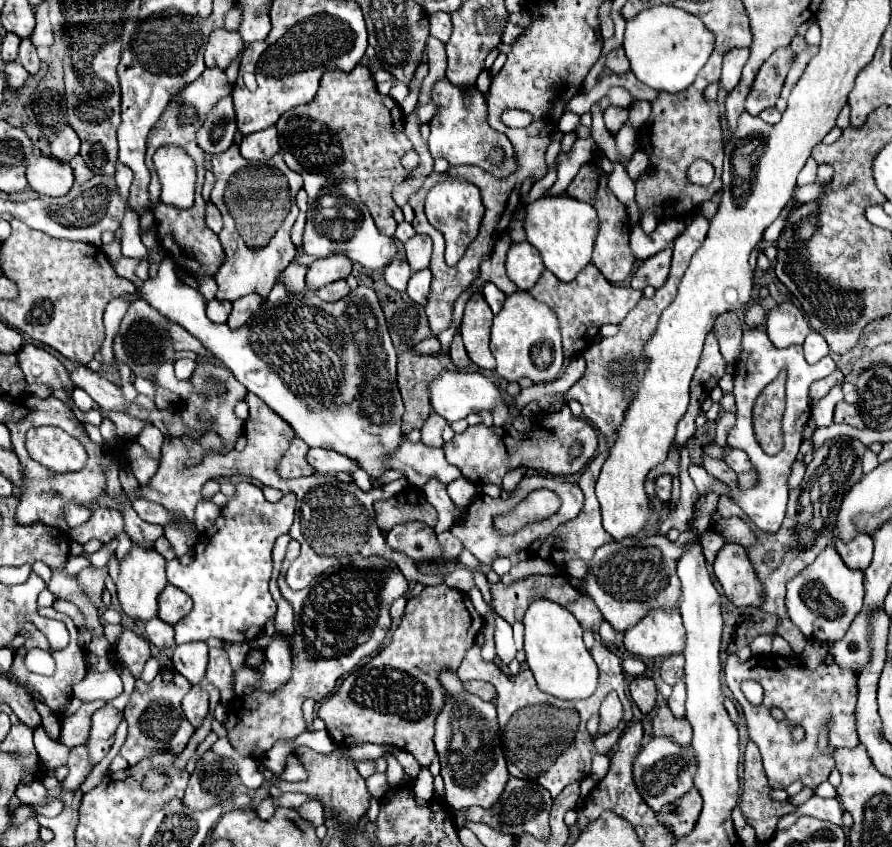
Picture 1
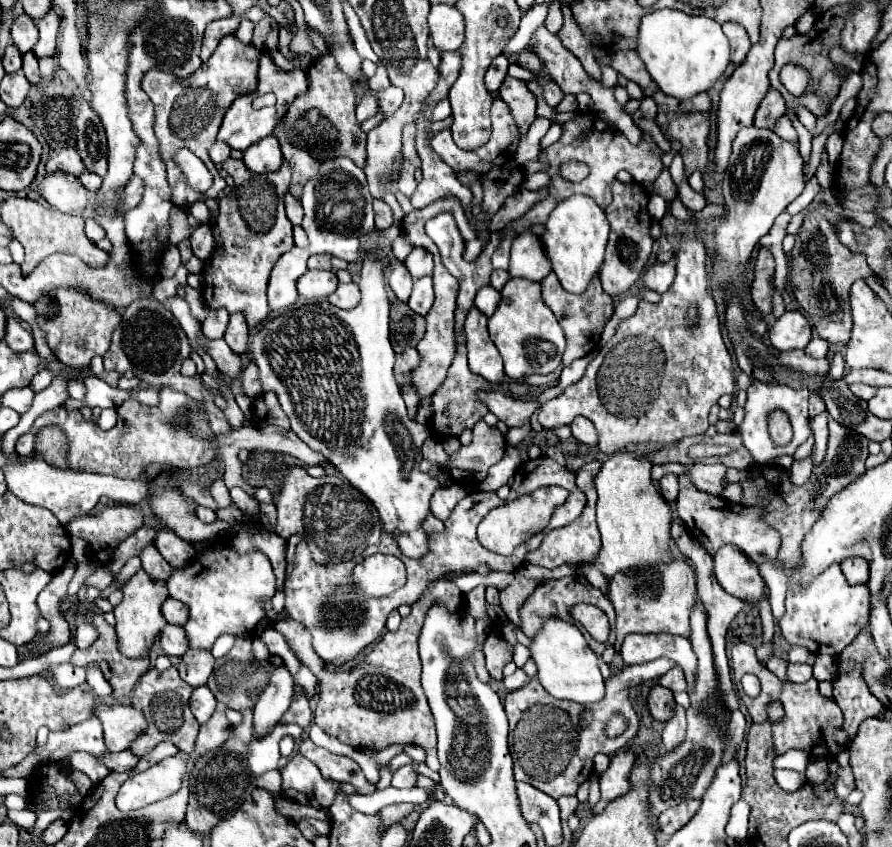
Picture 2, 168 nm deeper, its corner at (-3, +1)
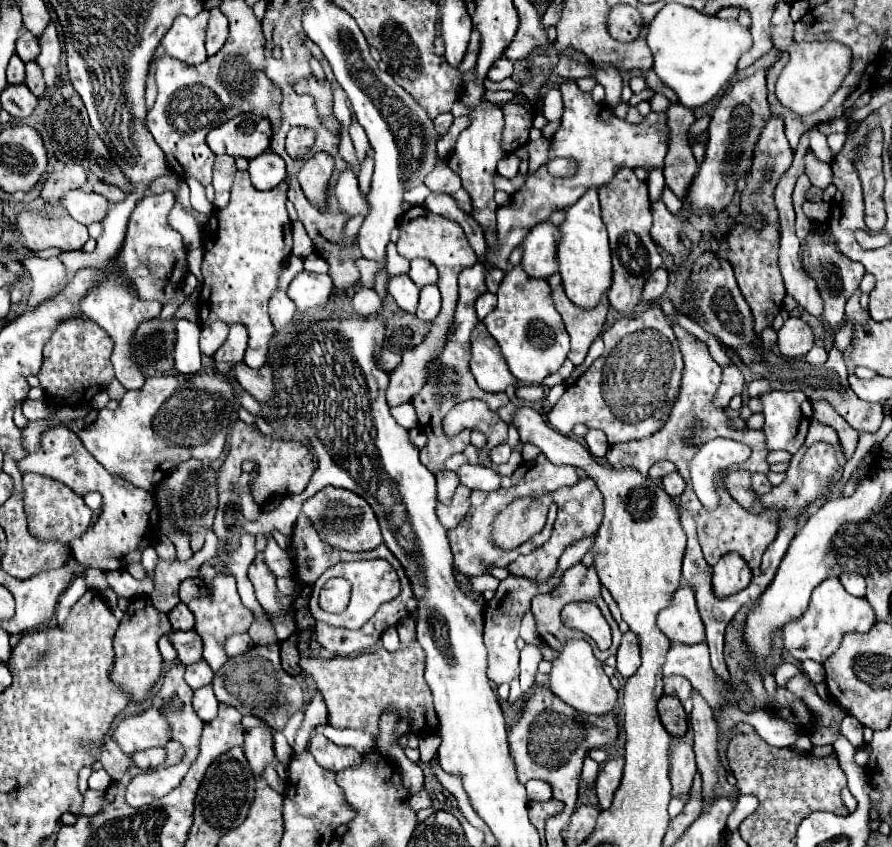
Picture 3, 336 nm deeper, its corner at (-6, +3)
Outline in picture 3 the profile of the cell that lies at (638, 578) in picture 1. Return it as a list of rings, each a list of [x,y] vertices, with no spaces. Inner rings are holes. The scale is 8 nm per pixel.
[[[681,585],[675,591],[671,605],[659,613],[657,625],[673,643],[693,645],[705,641],[703,621],[699,617],[691,587]]]

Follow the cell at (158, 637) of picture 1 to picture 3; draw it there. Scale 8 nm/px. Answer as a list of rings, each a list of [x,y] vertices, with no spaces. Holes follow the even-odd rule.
[[[173,631],[171,643],[173,643],[173,647],[179,655],[179,661],[183,665],[191,665],[191,663],[197,663],[201,659],[203,643],[195,631]]]

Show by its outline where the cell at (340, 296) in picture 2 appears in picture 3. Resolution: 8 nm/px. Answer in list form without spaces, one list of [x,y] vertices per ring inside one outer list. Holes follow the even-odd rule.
[[[359,289],[353,295],[351,303],[353,303],[355,313],[363,315],[363,317],[369,317],[369,315],[375,315],[375,313],[383,311],[383,299],[373,289]]]

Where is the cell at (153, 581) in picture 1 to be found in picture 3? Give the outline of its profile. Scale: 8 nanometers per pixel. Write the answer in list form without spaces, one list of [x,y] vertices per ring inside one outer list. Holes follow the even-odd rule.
[[[147,597],[135,599],[127,611],[127,619],[125,621],[121,619],[121,625],[113,637],[115,659],[113,659],[109,679],[113,679],[113,683],[117,683],[121,689],[127,691],[131,703],[145,701],[149,691],[157,683],[157,679],[161,675],[161,667],[163,667],[163,659],[157,649],[157,641],[161,635],[167,635],[167,633],[171,633],[171,623],[167,619],[167,615],[155,611],[155,607],[151,605],[151,601]]]

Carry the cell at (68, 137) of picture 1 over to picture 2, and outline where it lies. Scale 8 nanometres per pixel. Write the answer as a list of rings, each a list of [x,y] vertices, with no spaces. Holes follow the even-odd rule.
[[[64,147],[50,155],[46,163],[46,171],[58,171],[58,169],[64,169],[72,175],[80,175],[80,171],[84,169],[84,163],[74,147]]]

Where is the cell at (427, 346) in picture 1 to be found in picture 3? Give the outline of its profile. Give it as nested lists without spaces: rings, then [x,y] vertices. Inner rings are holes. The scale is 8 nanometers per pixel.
[[[383,349],[381,351],[381,359],[377,359],[377,367],[381,367],[383,371],[393,371],[397,365],[401,363],[401,355],[397,353],[391,353],[389,349]]]

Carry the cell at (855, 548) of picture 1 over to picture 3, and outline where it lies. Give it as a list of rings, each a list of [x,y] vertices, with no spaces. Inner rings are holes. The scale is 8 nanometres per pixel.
[[[845,573],[839,577],[841,585],[845,587],[847,593],[855,595],[855,597],[865,597],[865,579],[857,573]]]

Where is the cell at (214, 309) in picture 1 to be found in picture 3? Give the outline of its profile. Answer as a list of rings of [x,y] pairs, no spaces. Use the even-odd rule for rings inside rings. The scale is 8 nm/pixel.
[[[215,321],[209,327],[201,329],[201,353],[205,353],[207,357],[211,357],[227,339],[229,327],[223,321]]]

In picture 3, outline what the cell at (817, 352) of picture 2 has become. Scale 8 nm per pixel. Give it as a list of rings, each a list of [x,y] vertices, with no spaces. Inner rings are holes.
[[[817,345],[805,355],[805,361],[811,365],[823,365],[825,359],[827,359],[827,351],[823,347],[817,347]]]

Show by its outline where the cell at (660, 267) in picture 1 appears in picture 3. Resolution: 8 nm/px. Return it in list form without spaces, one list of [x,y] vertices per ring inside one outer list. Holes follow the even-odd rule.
[[[663,267],[655,269],[655,271],[651,273],[651,277],[647,279],[645,287],[643,287],[643,301],[645,301],[645,303],[655,303],[655,301],[659,301],[661,295],[665,293],[665,289],[667,289],[667,283],[669,283],[667,271],[665,271]]]

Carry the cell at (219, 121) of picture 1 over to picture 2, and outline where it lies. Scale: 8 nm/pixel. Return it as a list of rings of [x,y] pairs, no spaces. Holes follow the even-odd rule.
[[[214,143],[212,147],[210,147],[210,159],[212,159],[212,163],[214,165],[220,165],[220,163],[224,163],[228,157],[230,157],[230,145],[226,145],[226,143]]]

